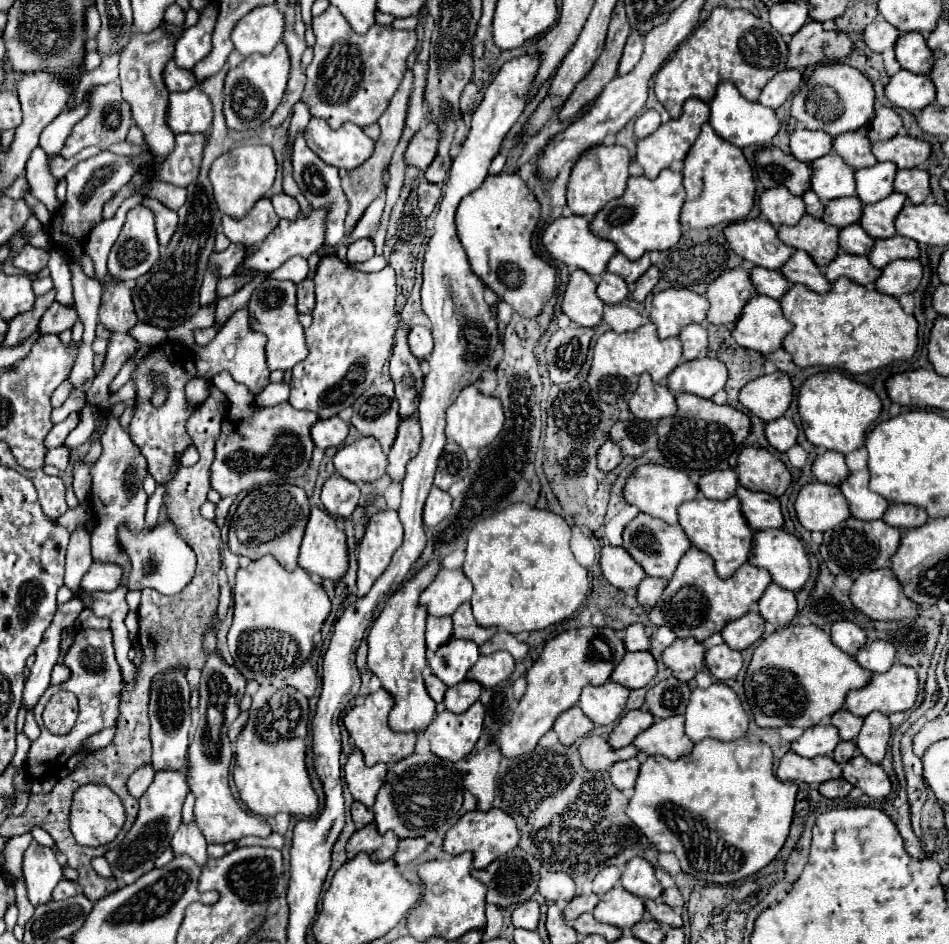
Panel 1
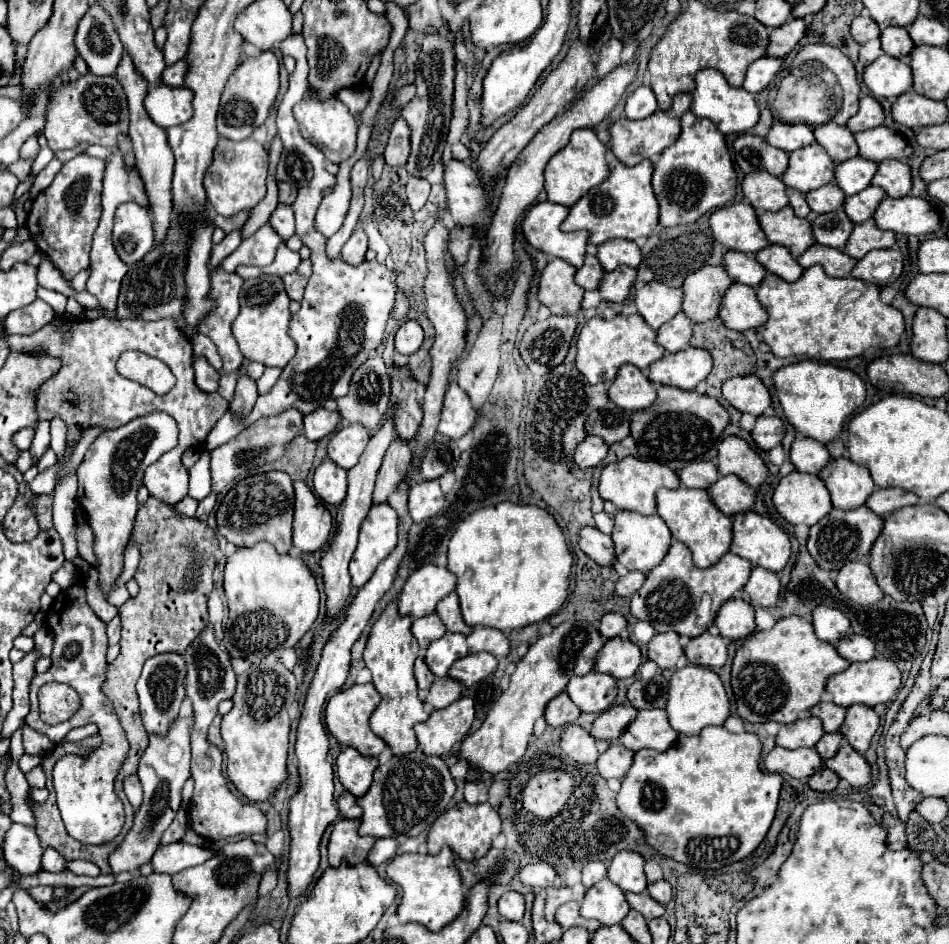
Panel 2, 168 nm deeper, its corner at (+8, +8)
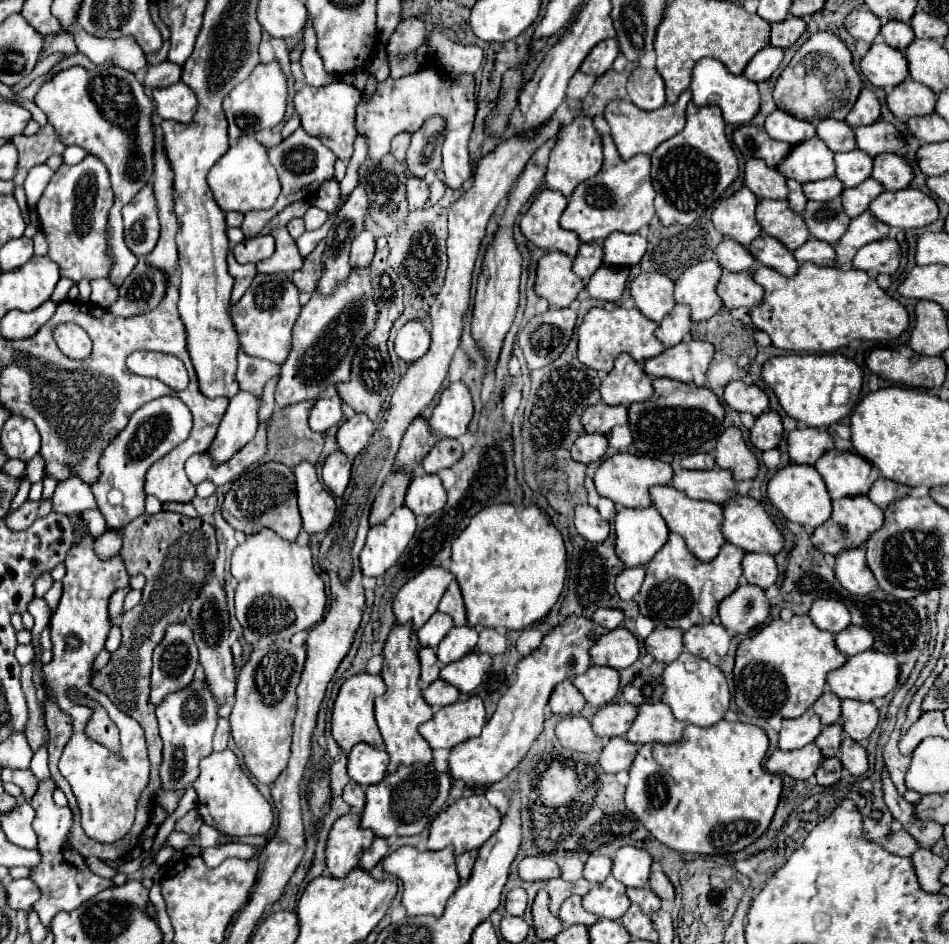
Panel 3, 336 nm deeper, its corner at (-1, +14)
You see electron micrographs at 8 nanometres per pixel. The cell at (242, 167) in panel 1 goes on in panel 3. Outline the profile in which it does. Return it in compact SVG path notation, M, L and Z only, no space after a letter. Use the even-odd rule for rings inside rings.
M253 136L237 138L229 146L227 154L211 168L207 182L211 186L215 202L223 212L237 210L245 214L249 210L265 210L271 208L279 196L279 180L277 180L277 172L269 162L267 148L261 142L257 142Z

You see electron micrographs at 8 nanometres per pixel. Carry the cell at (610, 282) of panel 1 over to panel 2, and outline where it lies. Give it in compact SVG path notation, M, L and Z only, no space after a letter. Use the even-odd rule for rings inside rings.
M588 250L588 254L584 258L584 266L578 268L574 280L584 290L596 290L596 284L600 284L600 276L604 276L604 268L600 266L598 256L594 254L594 250Z

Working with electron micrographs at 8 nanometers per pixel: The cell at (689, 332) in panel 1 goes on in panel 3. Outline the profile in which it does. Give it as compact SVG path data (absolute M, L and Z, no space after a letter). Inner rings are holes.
M677 304L659 324L655 330L655 336L665 344L665 348L671 348L683 340L691 338L691 324L693 320L689 318L689 306Z

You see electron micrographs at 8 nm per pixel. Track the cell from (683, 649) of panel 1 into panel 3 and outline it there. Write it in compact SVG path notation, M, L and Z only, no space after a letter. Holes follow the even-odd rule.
M663 628L653 630L645 638L645 650L657 660L657 662L673 662L679 658L679 654L685 650L683 646L683 632L677 628Z

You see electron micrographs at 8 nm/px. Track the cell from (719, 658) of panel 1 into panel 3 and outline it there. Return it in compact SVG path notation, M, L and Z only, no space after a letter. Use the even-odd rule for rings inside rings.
M699 624L685 632L683 636L685 650L697 658L715 662L717 658L725 656L729 650L731 636L721 624Z

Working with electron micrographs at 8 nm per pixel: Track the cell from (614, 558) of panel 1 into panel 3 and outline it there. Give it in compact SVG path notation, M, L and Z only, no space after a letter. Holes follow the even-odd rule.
M589 504L575 508L575 526L577 532L589 542L605 542L609 536L609 522L605 522Z

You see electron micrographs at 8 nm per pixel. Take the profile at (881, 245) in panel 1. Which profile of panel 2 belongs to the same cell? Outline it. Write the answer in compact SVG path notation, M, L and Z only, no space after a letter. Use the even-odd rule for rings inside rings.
M864 220L862 224L854 226L854 230L852 230L846 246L842 248L842 252L860 260L872 248L892 248L894 244L896 244L896 238L892 232L876 228L876 224L872 224L872 220Z

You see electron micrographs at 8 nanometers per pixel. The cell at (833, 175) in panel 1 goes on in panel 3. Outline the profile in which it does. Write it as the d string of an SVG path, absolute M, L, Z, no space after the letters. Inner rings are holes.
M811 138L801 144L797 144L789 156L777 166L777 170L785 178L793 178L801 184L805 182L815 182L823 178L835 176L835 162L833 162L833 152L821 138Z

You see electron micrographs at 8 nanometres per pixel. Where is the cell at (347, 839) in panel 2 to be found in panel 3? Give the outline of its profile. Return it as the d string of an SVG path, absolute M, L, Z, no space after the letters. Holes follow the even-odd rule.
M361 814L341 816L331 832L327 842L327 870L335 878L345 878L353 868L357 868L361 854L371 846L375 834L361 828Z

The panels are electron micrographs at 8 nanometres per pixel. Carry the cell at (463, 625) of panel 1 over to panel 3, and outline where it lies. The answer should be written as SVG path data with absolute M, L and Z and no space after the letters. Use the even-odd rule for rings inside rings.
M451 582L447 592L443 594L441 602L439 602L439 612L445 612L453 618L455 626L467 626L467 614L465 614L465 604L461 598L461 590L457 586L457 582Z

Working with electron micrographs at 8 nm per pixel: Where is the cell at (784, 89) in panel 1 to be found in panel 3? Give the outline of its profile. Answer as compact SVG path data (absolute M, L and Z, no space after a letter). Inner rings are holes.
M765 46L763 50L759 50L749 66L745 68L743 76L749 78L751 82L765 82L773 76L773 72L779 68L783 60L783 50L781 48L773 48L773 46Z

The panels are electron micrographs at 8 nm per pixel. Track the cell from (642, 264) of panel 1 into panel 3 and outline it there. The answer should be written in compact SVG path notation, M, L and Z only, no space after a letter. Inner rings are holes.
M613 232L605 238L603 250L605 266L635 266L647 250L647 240L641 234Z

